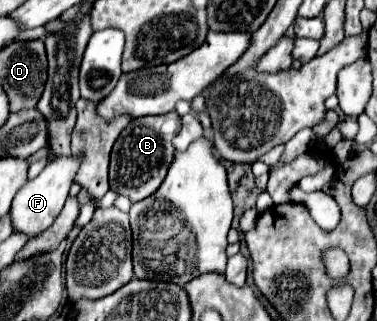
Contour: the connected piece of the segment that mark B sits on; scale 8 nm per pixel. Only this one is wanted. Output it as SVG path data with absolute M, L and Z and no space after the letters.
M177 110L167 112L163 116L143 116L143 118L131 120L129 126L119 134L117 142L113 144L111 166L109 166L111 188L117 194L127 196L131 202L139 202L151 196L153 192L157 192L175 156L173 138L181 130L179 126L181 126L181 116L177 114Z

